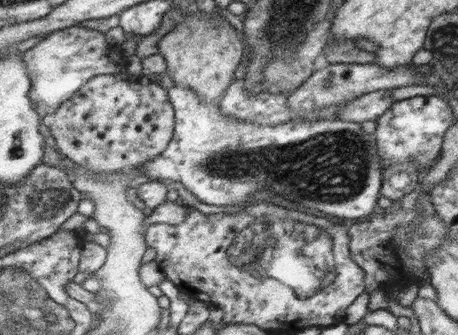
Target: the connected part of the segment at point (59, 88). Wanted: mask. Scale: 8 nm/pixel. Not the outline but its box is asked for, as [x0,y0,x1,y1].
[24,25,122,123]

